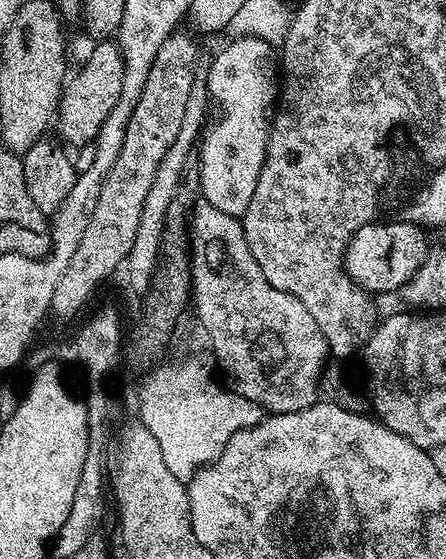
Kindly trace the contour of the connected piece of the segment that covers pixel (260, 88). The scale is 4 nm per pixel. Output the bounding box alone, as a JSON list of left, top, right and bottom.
[197,37,281,217]

